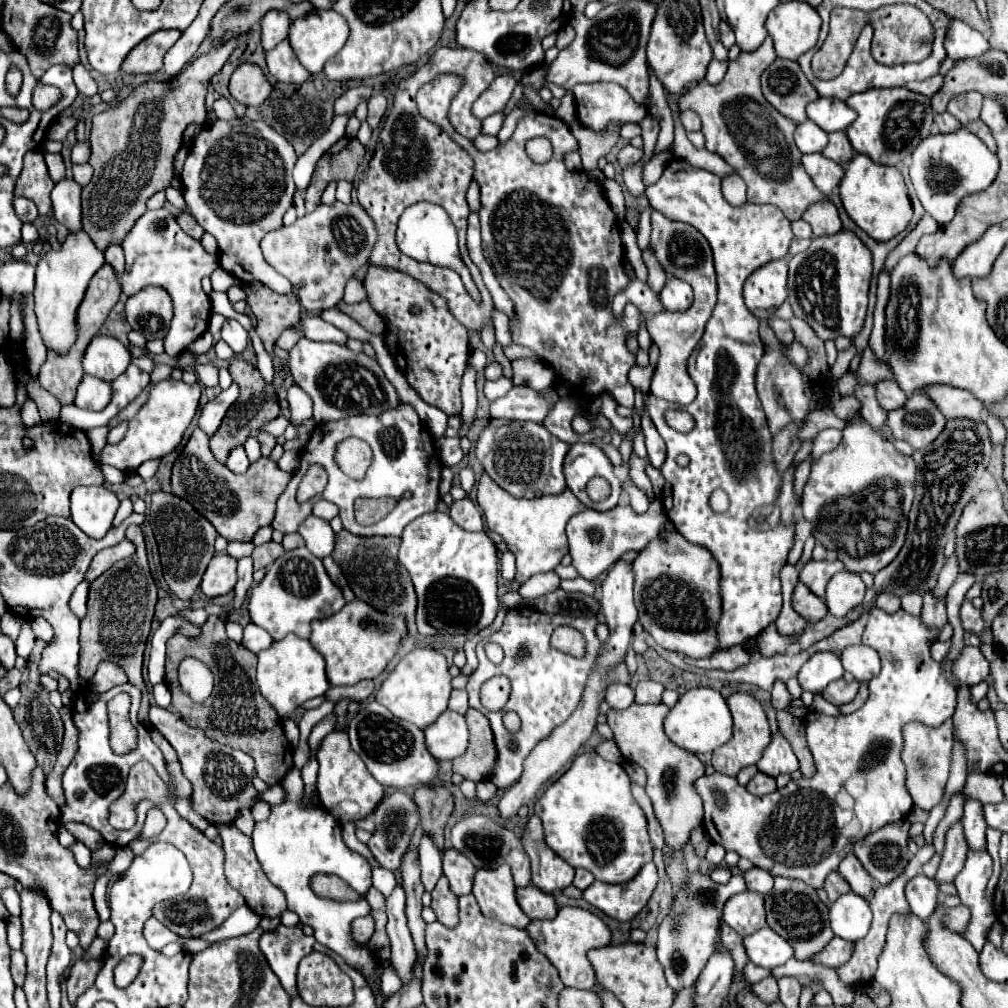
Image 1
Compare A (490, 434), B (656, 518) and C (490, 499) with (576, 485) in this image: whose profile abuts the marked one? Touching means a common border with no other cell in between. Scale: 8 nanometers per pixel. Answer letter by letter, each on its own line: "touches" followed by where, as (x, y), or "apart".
A: touches (563, 466)
B: touches (601, 510)
C: touches (576, 496)

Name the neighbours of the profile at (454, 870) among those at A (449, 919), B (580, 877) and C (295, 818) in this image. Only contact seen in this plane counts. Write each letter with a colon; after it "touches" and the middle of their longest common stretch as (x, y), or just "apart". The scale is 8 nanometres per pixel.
A: touches (449, 886)
B: apart
C: apart

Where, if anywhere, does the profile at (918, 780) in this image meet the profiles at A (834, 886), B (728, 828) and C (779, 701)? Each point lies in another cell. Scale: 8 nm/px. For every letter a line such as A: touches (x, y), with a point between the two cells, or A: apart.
A: apart
B: touches (901, 749)
C: apart

